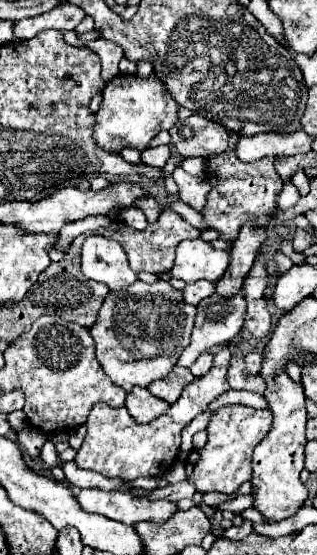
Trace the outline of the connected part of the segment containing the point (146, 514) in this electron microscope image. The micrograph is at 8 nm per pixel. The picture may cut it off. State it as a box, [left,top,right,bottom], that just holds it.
[76,489,178,525]

